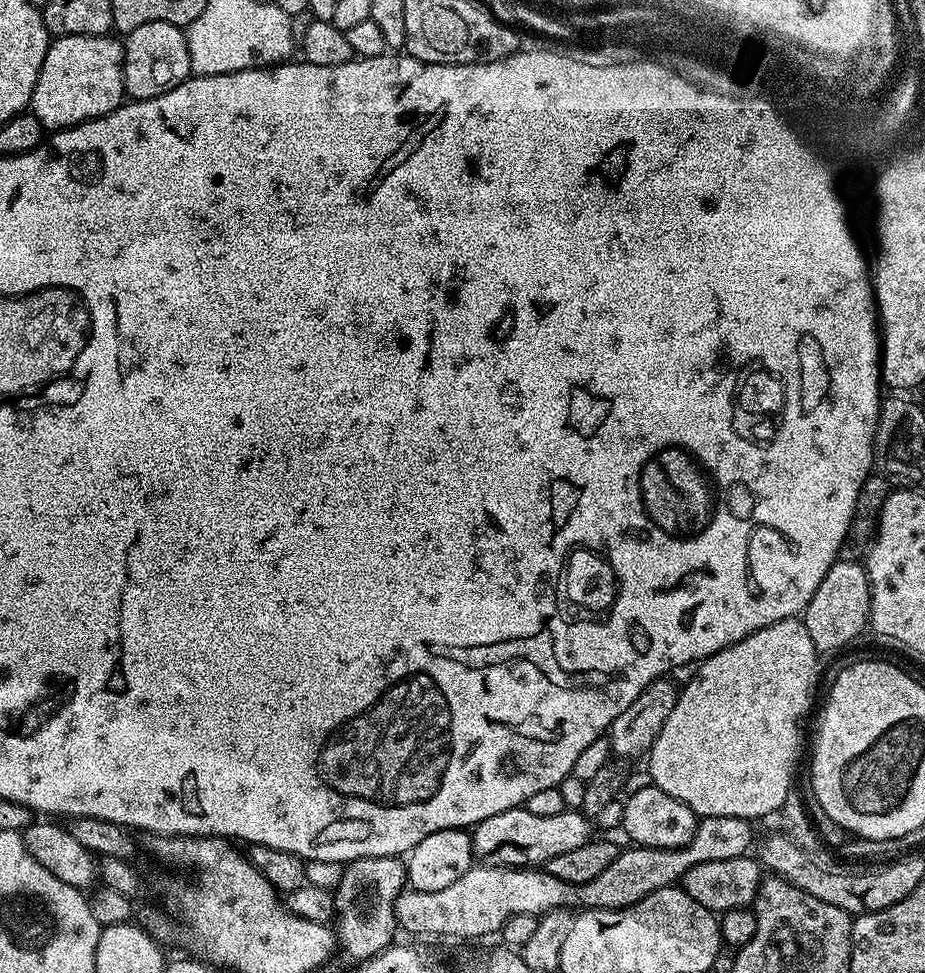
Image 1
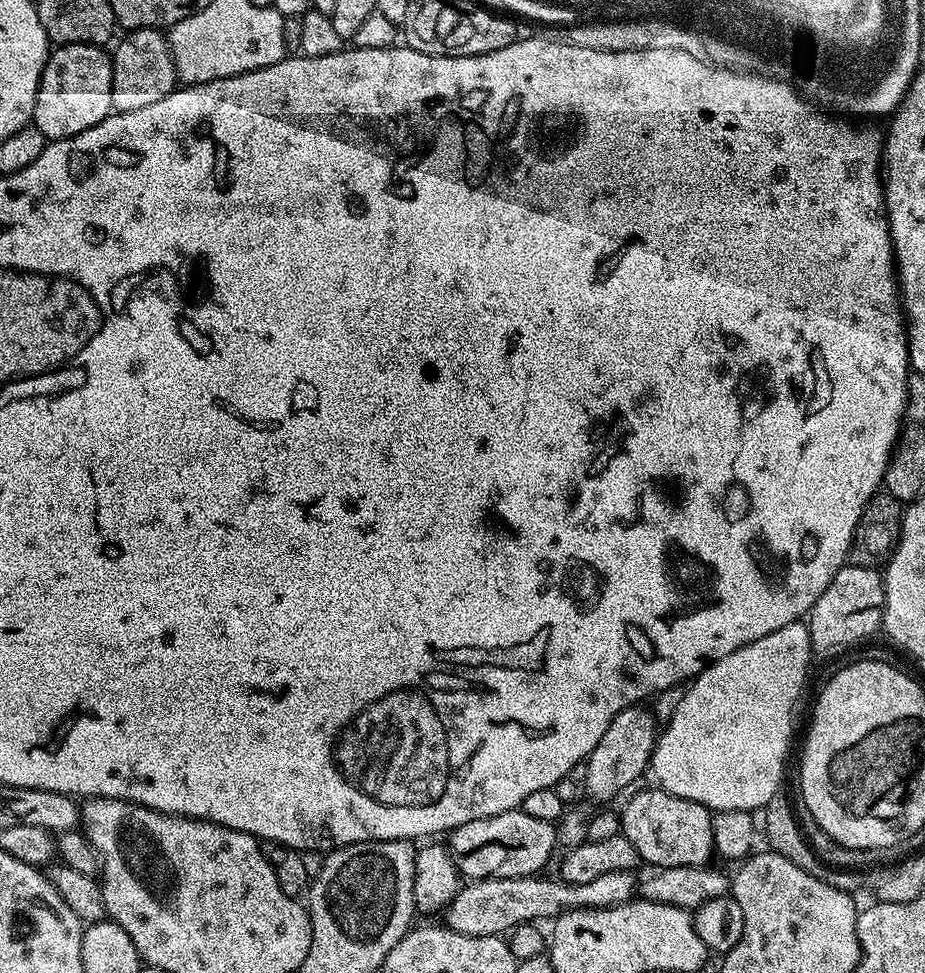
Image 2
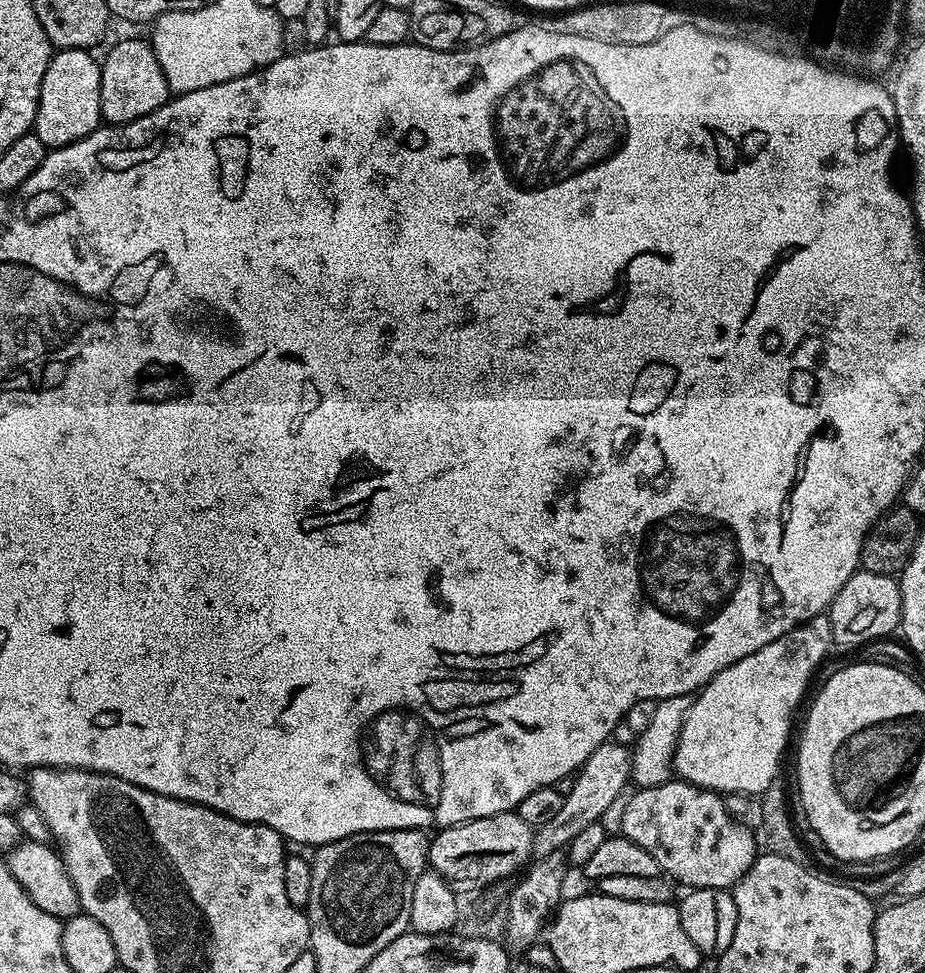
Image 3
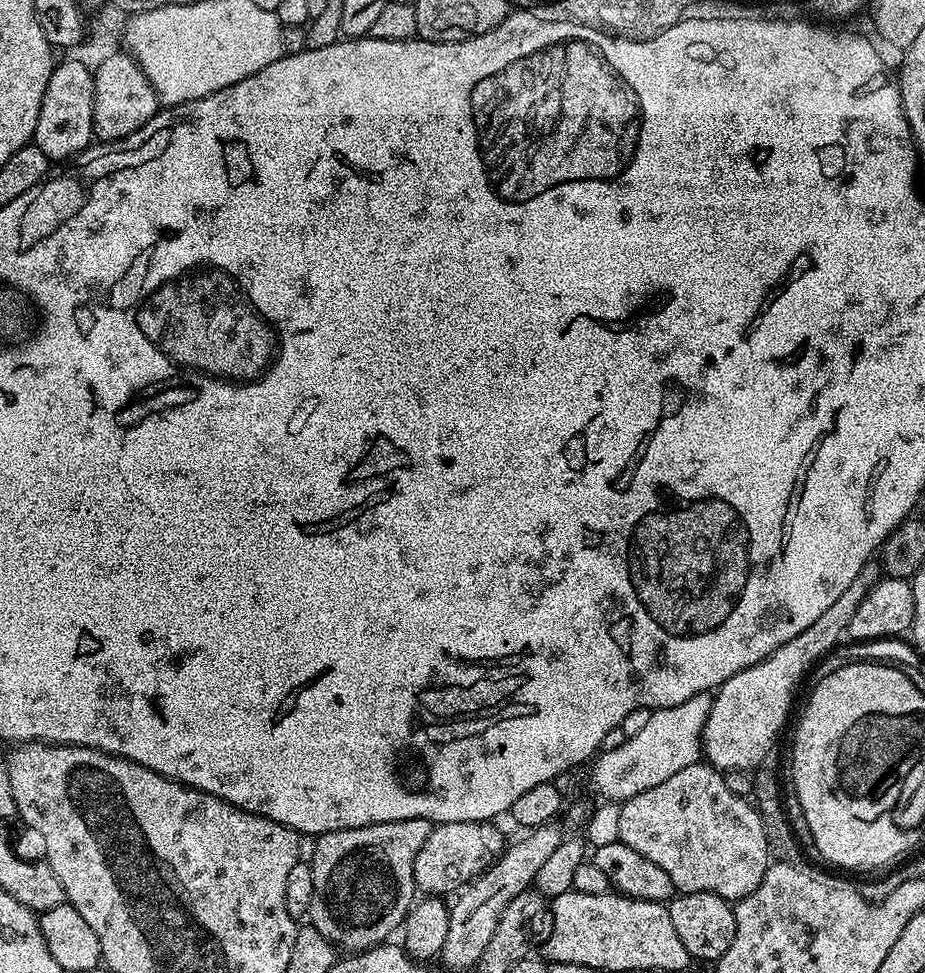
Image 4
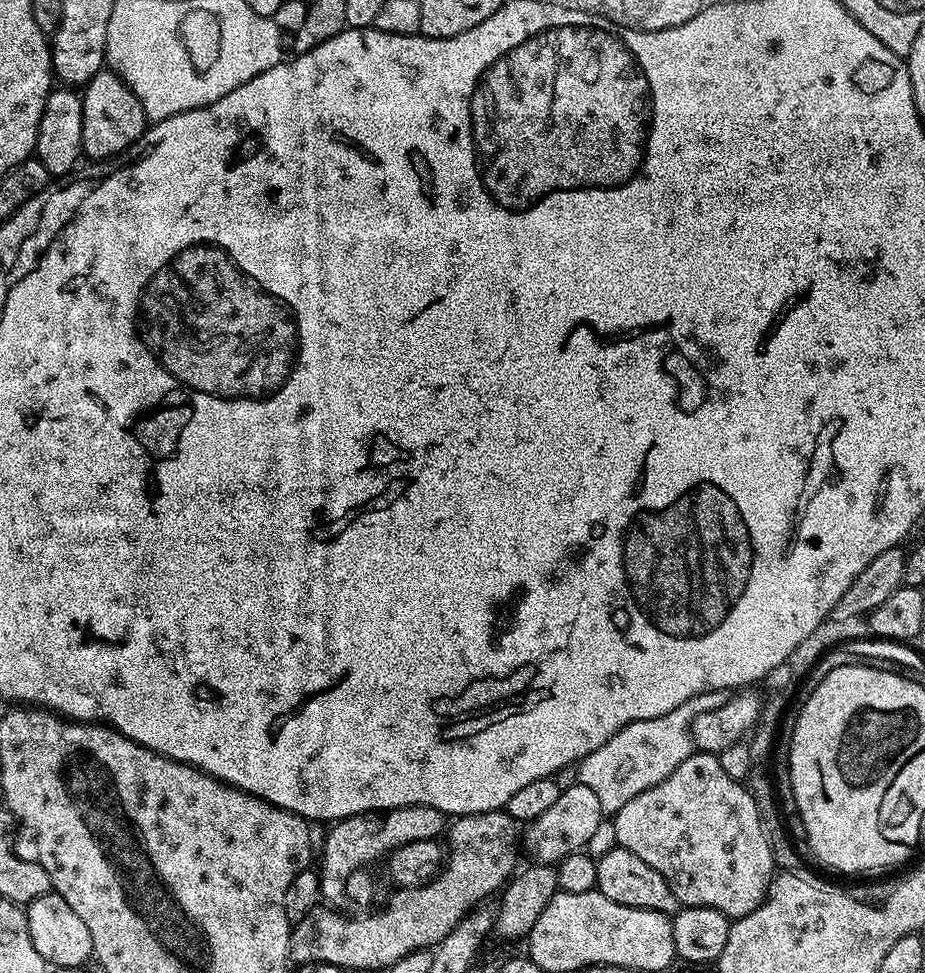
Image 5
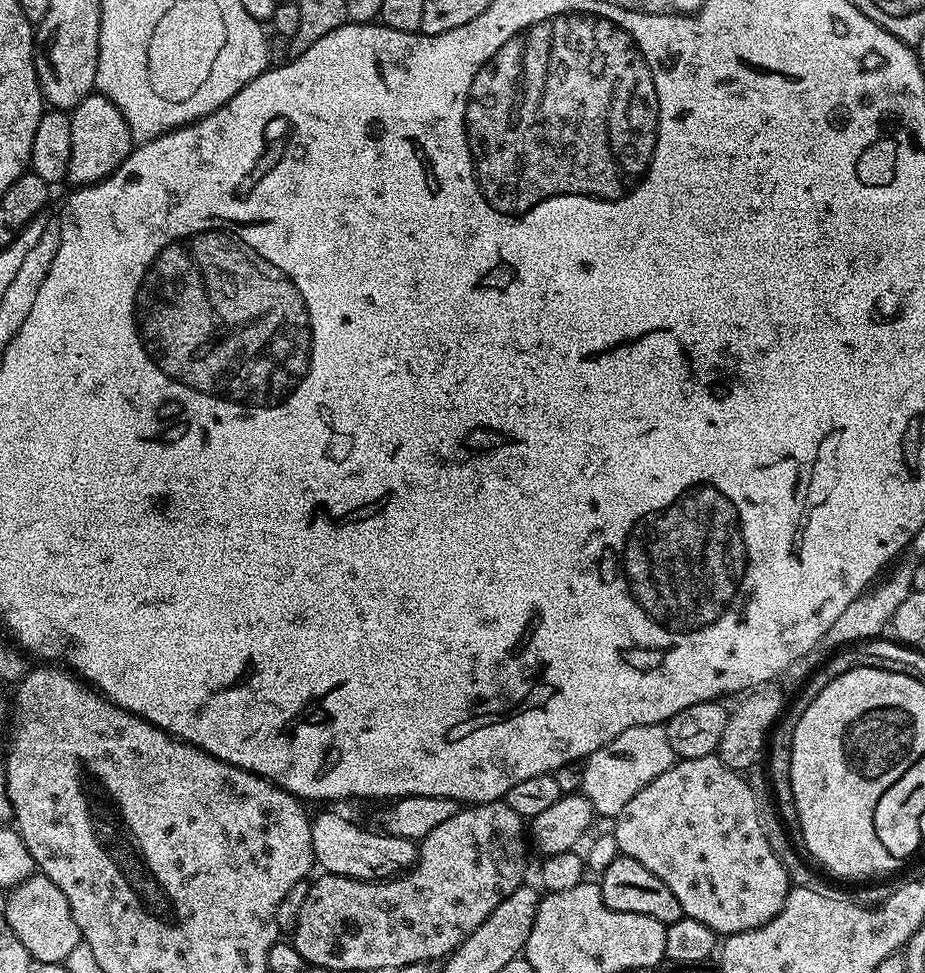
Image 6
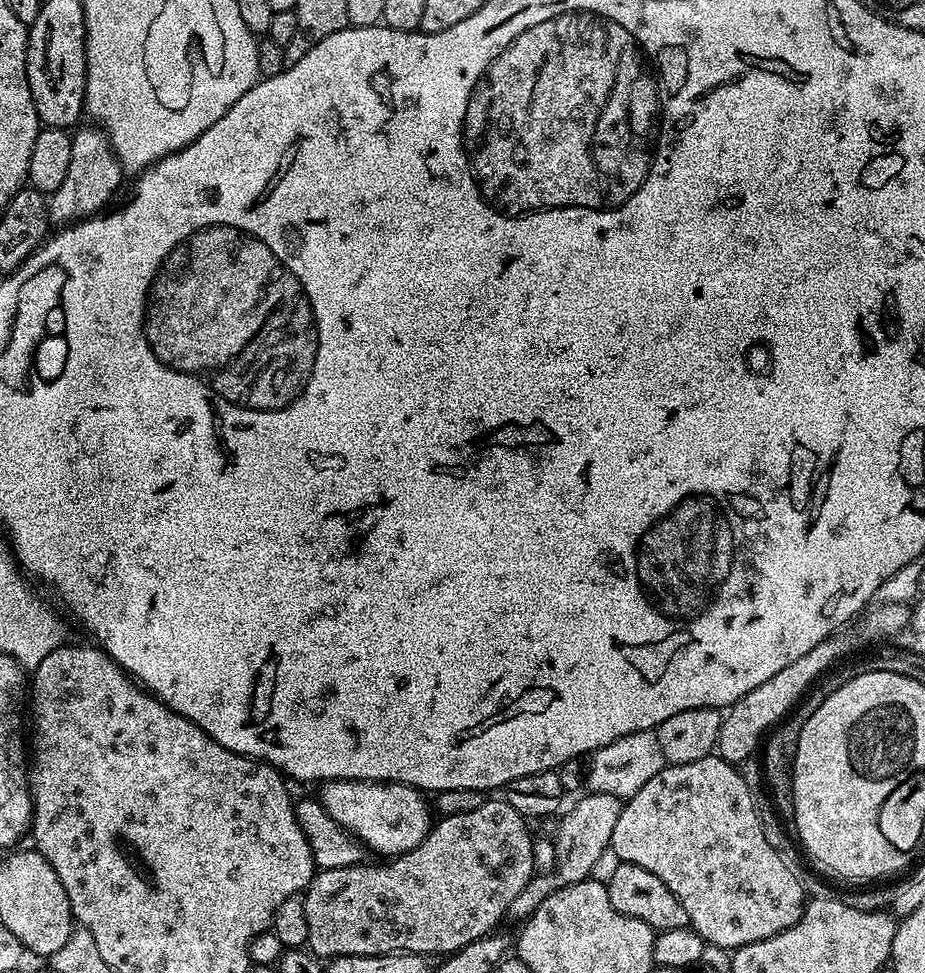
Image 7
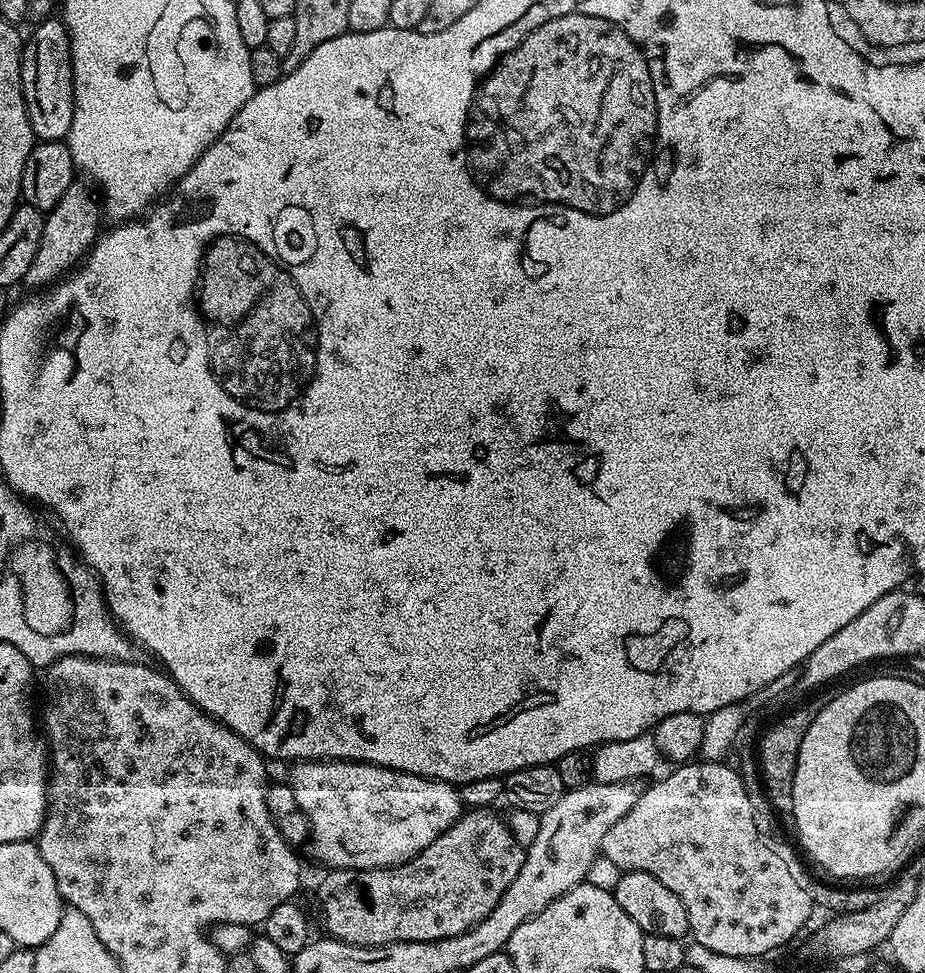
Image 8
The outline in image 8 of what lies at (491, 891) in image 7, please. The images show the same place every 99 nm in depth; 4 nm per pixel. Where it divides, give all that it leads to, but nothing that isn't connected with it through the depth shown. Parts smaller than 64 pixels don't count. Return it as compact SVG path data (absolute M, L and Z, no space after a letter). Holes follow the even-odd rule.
M468 810L448 827L422 854L393 868L334 868L325 871L316 896L320 899L320 916L329 937L347 944L380 948L398 942L430 942L470 931L498 904L518 870L526 848L512 833L509 821L495 816L492 810Z

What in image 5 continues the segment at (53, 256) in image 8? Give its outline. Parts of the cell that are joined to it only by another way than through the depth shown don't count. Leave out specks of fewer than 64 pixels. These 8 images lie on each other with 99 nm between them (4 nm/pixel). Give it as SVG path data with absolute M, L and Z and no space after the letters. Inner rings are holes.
M102 70L90 78L88 84L82 88L82 146L83 155L92 160L108 160L119 157L120 153L143 134L144 129L149 127L150 121L148 115L142 110L142 102L130 90L130 86L117 72L111 70Z

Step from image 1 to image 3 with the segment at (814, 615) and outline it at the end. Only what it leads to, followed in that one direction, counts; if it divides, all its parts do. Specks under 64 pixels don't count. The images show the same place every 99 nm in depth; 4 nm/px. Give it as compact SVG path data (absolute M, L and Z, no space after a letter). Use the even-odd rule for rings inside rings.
M858 570L838 590L828 606L827 618L832 627L832 638L837 645L858 644L864 646L871 641L891 637L900 626L900 611L902 610L902 594L900 582L895 575L874 574Z

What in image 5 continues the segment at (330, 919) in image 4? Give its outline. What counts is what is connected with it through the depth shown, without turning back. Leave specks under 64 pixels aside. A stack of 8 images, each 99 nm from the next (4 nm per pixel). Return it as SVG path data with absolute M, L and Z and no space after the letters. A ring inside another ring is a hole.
M402 806L389 812L363 812L337 820L327 829L325 848L319 857L318 875L323 903L345 914L364 914L376 896L376 884L368 880L368 867L383 861L394 850L419 840L435 840L446 832L446 817L434 806Z

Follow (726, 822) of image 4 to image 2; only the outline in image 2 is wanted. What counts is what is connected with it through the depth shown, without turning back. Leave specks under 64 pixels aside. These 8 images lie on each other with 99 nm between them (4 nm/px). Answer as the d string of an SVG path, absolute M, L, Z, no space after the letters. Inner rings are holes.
M648 786L634 798L630 798L626 810L619 813L619 817L622 834L630 842L634 842L634 850L638 850L641 861L645 865L653 864L653 869L691 864L704 866L714 856L713 813L698 802L690 802L686 798L678 798L674 794Z

